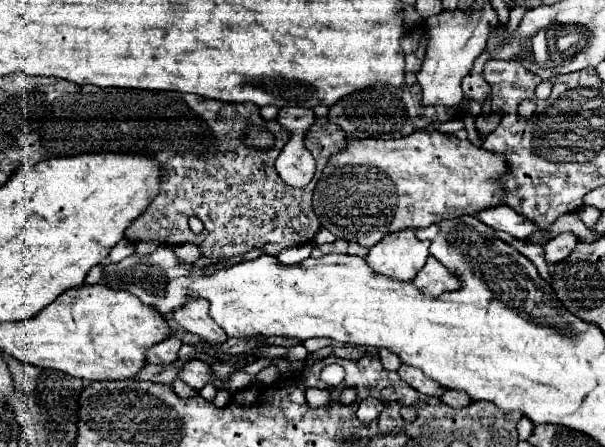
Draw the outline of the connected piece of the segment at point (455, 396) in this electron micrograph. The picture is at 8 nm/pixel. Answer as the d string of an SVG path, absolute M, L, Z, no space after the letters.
M446 390L446 394L442 396L442 402L452 408L464 408L464 406L472 404L470 396L466 396L466 392L458 392L458 390Z

